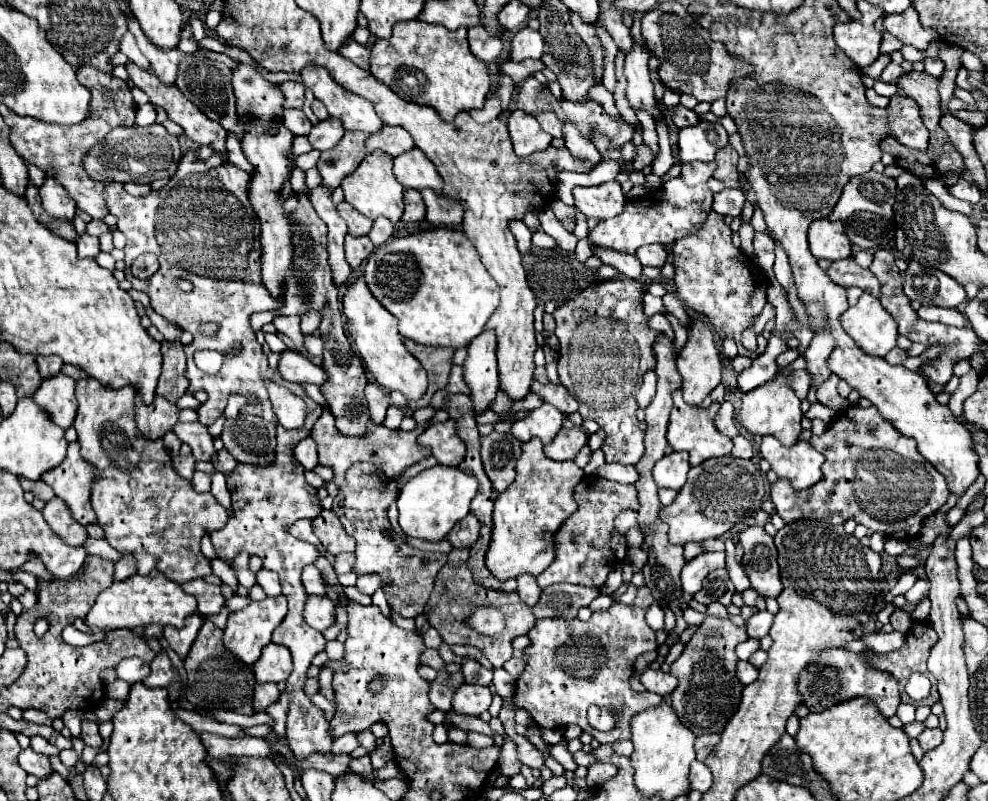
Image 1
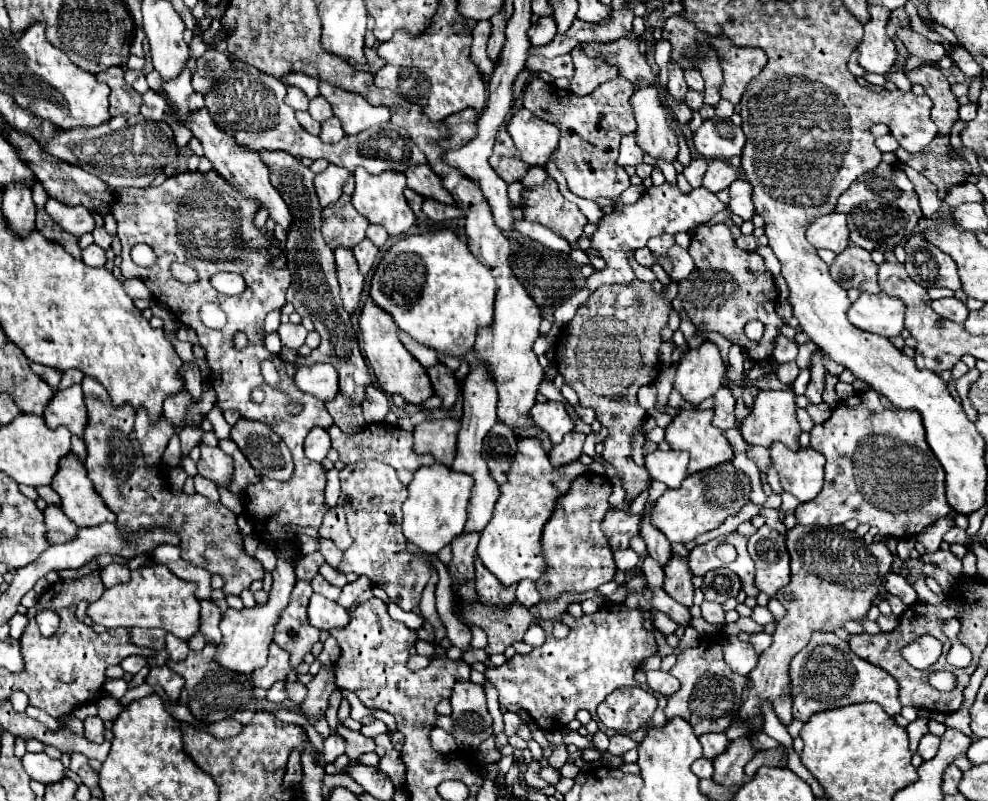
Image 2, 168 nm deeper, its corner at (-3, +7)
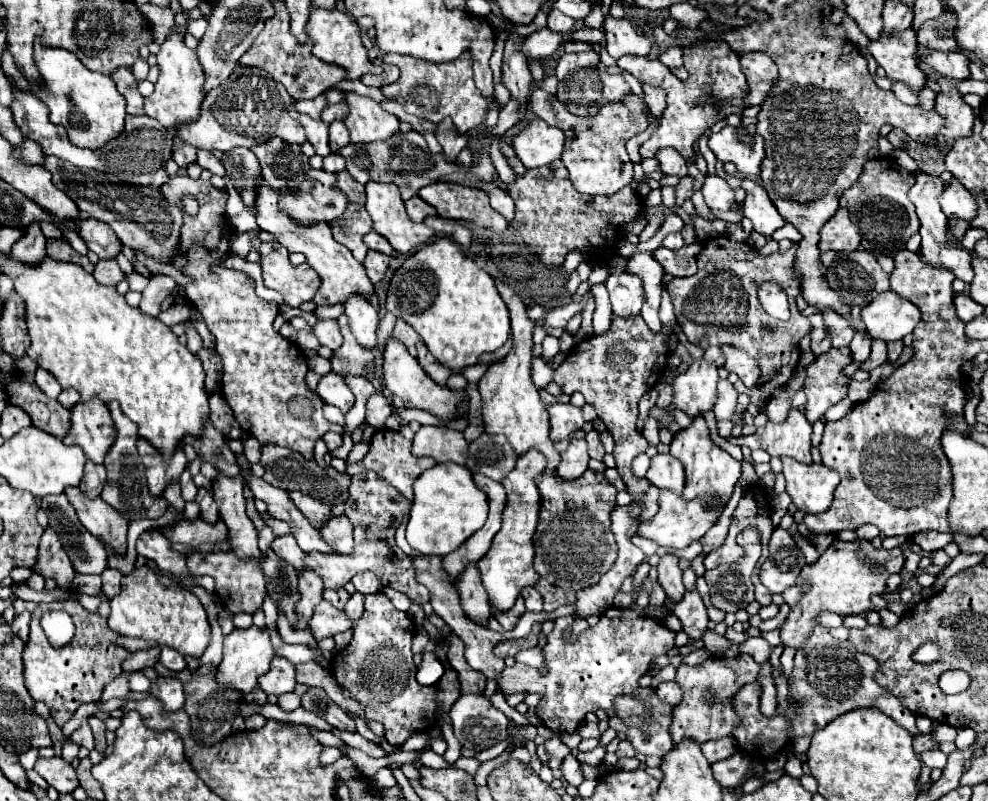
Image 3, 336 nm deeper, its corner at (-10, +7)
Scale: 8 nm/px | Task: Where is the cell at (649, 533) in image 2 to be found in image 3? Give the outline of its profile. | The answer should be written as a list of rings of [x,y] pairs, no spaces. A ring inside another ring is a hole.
[[[666,554],[660,558],[658,564],[658,582],[662,584],[666,596],[676,604],[684,598],[684,584],[682,584],[682,570],[678,566],[678,558],[674,554]]]

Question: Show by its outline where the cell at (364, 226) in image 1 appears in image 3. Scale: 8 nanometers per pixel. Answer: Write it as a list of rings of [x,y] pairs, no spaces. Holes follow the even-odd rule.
[[[350,202],[346,212],[342,214],[342,218],[336,222],[330,222],[330,228],[332,228],[336,242],[344,244],[358,262],[364,262],[368,248],[364,246],[362,236],[372,230],[372,220],[370,220],[366,208]]]

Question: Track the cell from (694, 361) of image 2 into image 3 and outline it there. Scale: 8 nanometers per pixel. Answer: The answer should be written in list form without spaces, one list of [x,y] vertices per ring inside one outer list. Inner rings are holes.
[[[704,358],[694,360],[694,364],[680,376],[672,380],[674,406],[686,412],[690,418],[696,418],[714,408],[716,402],[716,384],[718,368]]]

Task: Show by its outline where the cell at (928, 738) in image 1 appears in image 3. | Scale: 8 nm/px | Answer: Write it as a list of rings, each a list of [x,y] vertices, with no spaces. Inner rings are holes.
[[[928,750],[924,754],[920,754],[922,762],[928,766],[928,768],[944,768],[946,766],[946,754],[942,750]]]

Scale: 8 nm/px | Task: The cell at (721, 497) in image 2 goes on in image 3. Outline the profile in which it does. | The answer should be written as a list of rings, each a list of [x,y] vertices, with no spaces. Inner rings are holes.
[[[660,490],[658,506],[660,506],[658,514],[638,526],[638,536],[654,540],[658,546],[666,546],[666,548],[686,548],[694,540],[700,540],[720,518],[718,508],[714,508],[714,506],[704,508],[700,504],[700,500],[686,502],[682,496],[676,496],[670,490]]]

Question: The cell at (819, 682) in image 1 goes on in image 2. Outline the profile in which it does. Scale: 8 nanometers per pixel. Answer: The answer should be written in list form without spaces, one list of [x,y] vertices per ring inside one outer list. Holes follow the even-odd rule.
[[[813,634],[809,646],[805,646],[805,650],[801,650],[793,662],[791,662],[791,698],[793,698],[793,716],[797,720],[807,722],[811,718],[811,714],[819,712],[819,710],[831,710],[831,708],[841,708],[841,706],[849,706],[849,704],[857,704],[857,702],[877,702],[881,704],[881,708],[889,714],[889,716],[897,716],[901,712],[901,702],[899,702],[899,684],[893,676],[889,676],[885,670],[865,662],[863,658],[857,658],[851,650],[849,644],[841,638],[837,638],[835,634]]]

